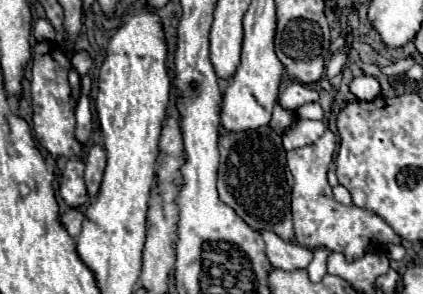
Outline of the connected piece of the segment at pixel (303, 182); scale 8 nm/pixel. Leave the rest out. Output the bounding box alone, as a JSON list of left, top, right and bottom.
[286,129,400,261]

